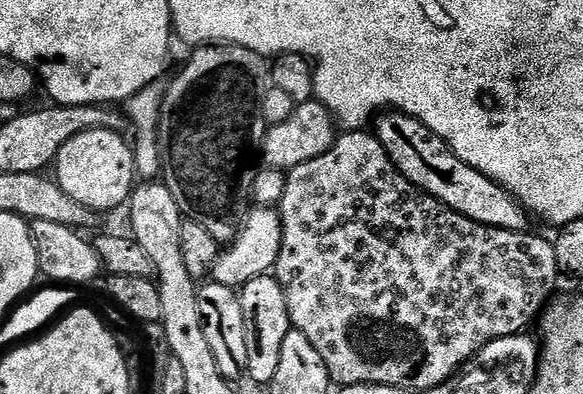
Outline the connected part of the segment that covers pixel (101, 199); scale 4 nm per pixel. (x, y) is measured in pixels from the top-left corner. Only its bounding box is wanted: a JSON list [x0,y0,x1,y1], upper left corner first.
[55,128,137,214]

